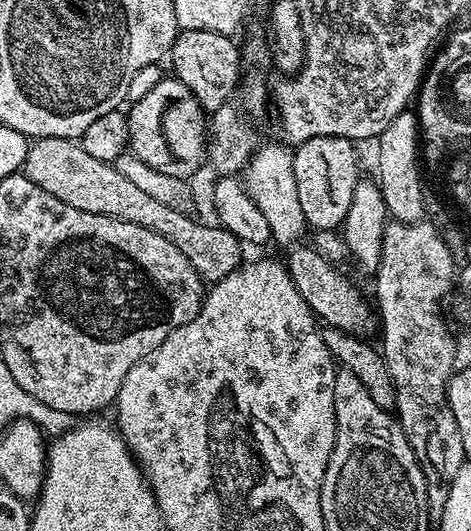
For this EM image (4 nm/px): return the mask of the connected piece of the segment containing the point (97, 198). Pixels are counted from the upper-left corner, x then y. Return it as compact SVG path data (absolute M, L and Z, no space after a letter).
M70 138L35 139L28 147L22 173L38 184L38 188L50 192L50 196L58 196L62 204L70 204L70 208L82 208L82 212L133 222L142 228L150 228L150 232L166 236L166 240L170 240L170 244L190 260L205 283L221 282L242 265L242 243L229 230L219 224L207 226L204 222L195 222L191 213L166 207L155 197L142 192L132 181L126 180L113 163L90 156L79 141Z

